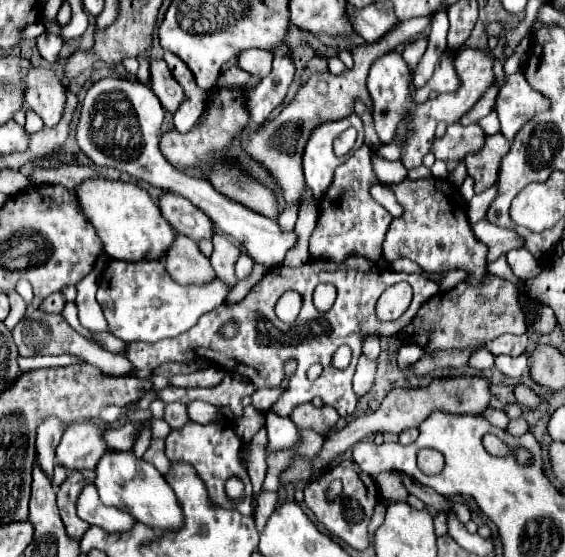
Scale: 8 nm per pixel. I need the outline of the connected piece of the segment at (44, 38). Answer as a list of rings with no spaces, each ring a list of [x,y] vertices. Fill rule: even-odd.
[[[48,32],[36,38],[38,54],[40,54],[44,60],[48,60],[50,64],[54,64],[54,62],[58,60],[58,52],[60,52],[62,44],[64,44],[64,40],[62,40],[60,36],[56,36],[56,34],[48,34]]]

